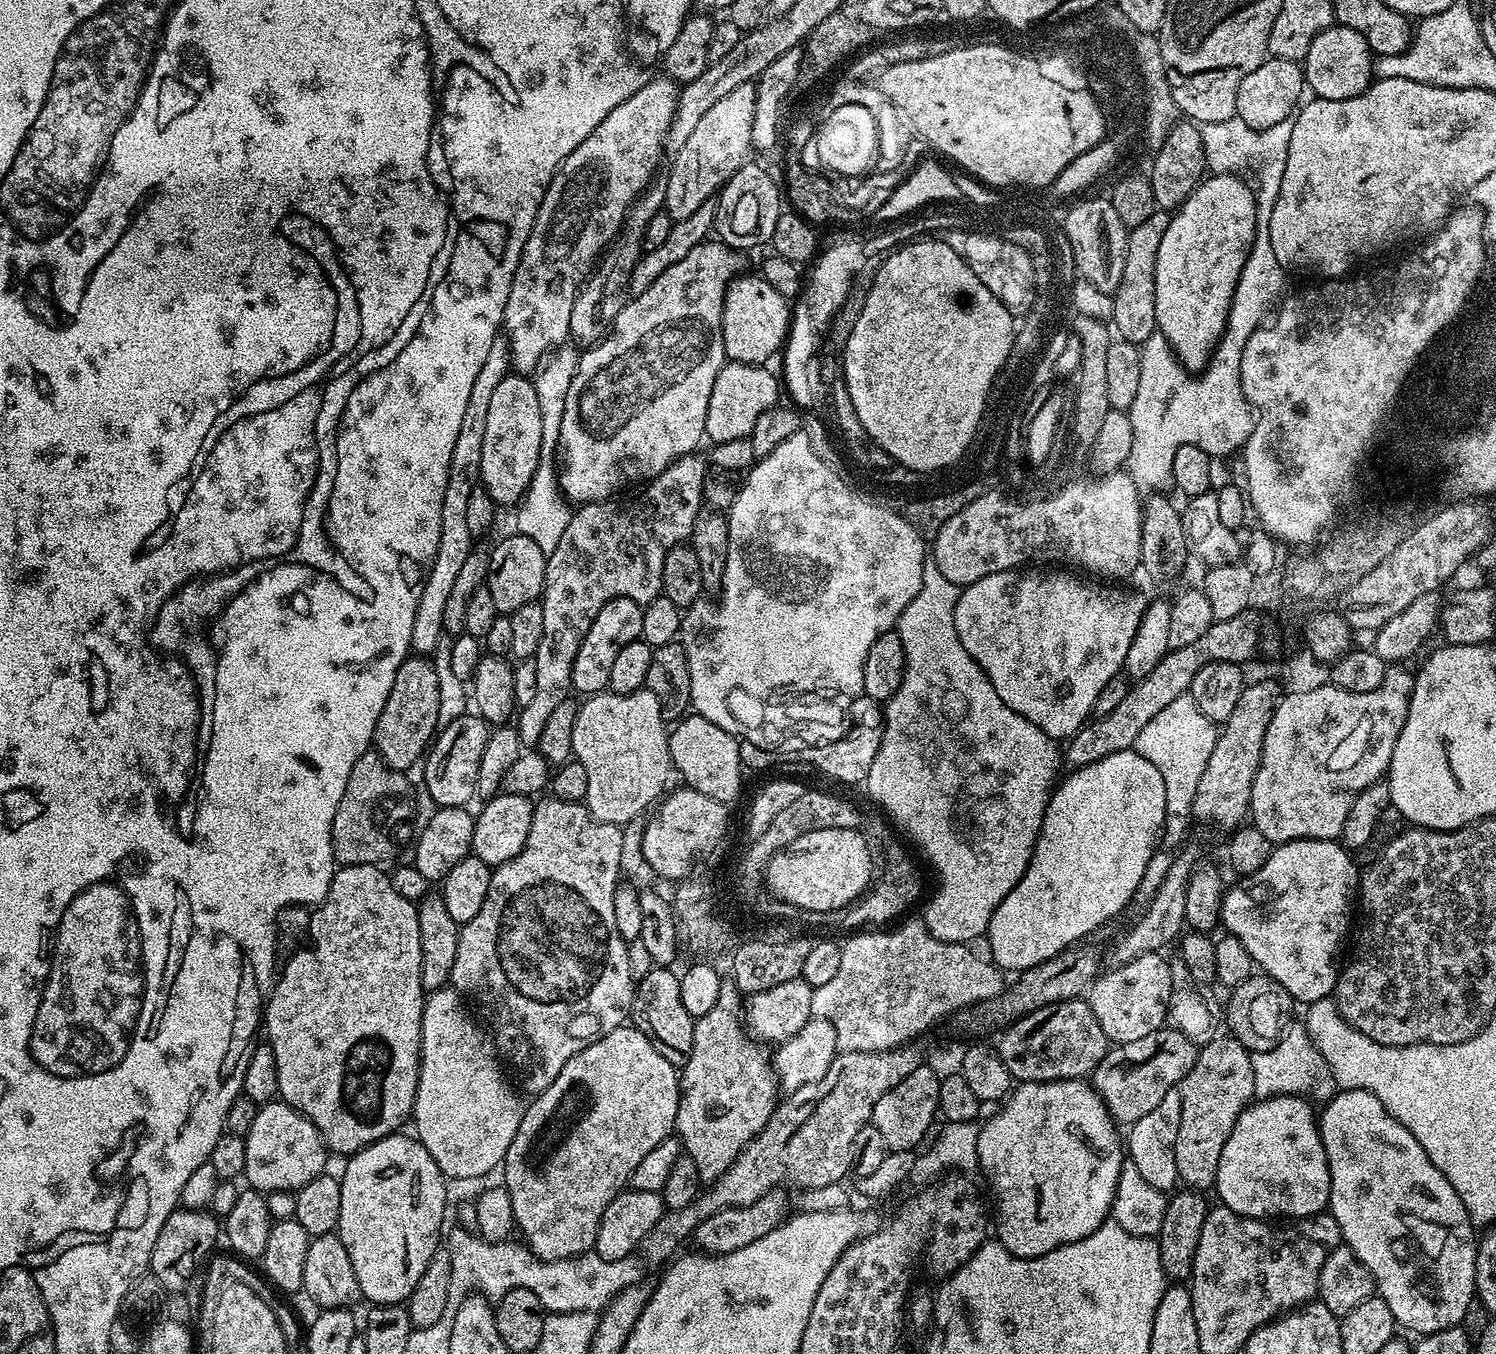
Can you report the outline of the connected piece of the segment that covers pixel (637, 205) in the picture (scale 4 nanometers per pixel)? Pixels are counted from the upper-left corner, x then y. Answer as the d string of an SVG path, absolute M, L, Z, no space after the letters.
M653 179L652 183L636 197L632 207L628 209L628 216L624 219L624 225L620 228L619 234L604 249L604 255L596 261L596 267L581 286L579 294L576 295L574 310L570 310L570 336L573 341L577 340L575 341L577 345L599 344L608 335L614 318L618 318L618 314L624 309L630 296L628 290L630 274L634 274L634 266L642 255L646 226L650 218L654 218L654 214L663 209L665 198L666 179Z

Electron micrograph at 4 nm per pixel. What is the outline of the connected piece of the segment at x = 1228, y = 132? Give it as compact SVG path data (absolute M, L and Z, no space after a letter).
M1234 115L1226 122L1201 124L1199 129L1202 134L1204 163L1209 173L1240 174L1243 173L1243 168L1253 168L1256 171L1256 237L1246 258L1246 266L1242 268L1242 274L1238 278L1236 293L1228 311L1228 326L1203 372L1187 372L1176 361L1168 340L1158 330L1150 334L1144 344L1139 345L1142 382L1138 382L1138 395L1127 410L1133 426L1133 445L1127 473L1144 494L1159 493L1172 484L1174 456L1182 446L1193 444L1206 450L1213 458L1228 456L1231 452L1239 453L1243 449L1252 433L1254 409L1242 390L1242 352L1246 350L1246 342L1250 342L1250 338L1269 319L1270 313L1285 295L1286 272L1280 267L1278 258L1274 258L1268 223L1272 217L1274 202L1282 190L1282 173L1286 171L1292 120L1283 120L1278 122L1278 126L1269 128L1251 128L1246 126L1246 122L1242 122L1240 116Z

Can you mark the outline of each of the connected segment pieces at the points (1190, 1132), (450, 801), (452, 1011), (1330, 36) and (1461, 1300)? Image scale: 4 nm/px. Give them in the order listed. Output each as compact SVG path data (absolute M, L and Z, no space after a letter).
M1231 1034L1217 1035L1197 1051L1196 1061L1178 1085L1182 1098L1182 1122L1178 1122L1178 1142L1174 1146L1174 1162L1178 1166L1179 1183L1192 1190L1208 1190L1216 1183L1218 1158L1234 1122L1256 1096L1251 1052Z
M465 714L462 717L454 719L454 722L446 726L445 729L439 730L438 735L433 739L427 753L425 764L425 780L423 784L423 791L428 791L428 796L433 800L433 805L439 806L441 808L462 808L465 807L469 802L468 799L473 799L476 796L476 783L478 782L478 766L482 763L482 750L486 750L486 742L488 741L488 734L490 731L490 725L488 721L483 720L479 714Z
M451 986L427 993L420 1035L418 1090L410 1120L413 1125L416 1123L415 1139L420 1141L430 1158L434 1158L445 1177L476 1180L495 1168L497 1171L503 1165L506 1150L510 1150L510 1142L514 1142L514 1134L518 1134L522 1103L520 1104L519 1098L516 1097L517 1089L512 1089L504 1081L505 1069L498 1059L495 1043L489 1039L483 1027L480 1029L468 1017L467 1010L460 1003L460 993Z
M1335 23L1318 34L1314 42L1310 42L1310 50L1303 58L1302 67L1304 83L1313 97L1322 100L1345 100L1362 94L1373 83L1374 53L1362 34Z
M1345 1088L1338 1091L1331 1101L1325 1103L1322 1110L1324 1113L1322 1111L1319 1113L1318 1123L1322 1146L1326 1150L1328 1169L1330 1170L1330 1198L1327 1211L1338 1222L1341 1241L1354 1253L1358 1262L1362 1262L1362 1266L1366 1266L1366 1270L1370 1270L1372 1281L1376 1283L1376 1292L1384 1299L1386 1306L1390 1306L1390 1314L1394 1314L1397 1325L1401 1329L1409 1328L1410 1331L1416 1332L1415 1334L1427 1334L1457 1327L1461 1323L1460 1319L1467 1314L1468 1307L1474 1304L1476 1245L1478 1243L1477 1229L1471 1218L1468 1217L1466 1206L1462 1206L1462 1198L1458 1198L1454 1186L1450 1186L1450 1182L1446 1182L1442 1170L1438 1170L1438 1166L1434 1166L1434 1162L1430 1162L1426 1150L1422 1150L1422 1146L1418 1146L1418 1138L1414 1138L1414 1134L1410 1134L1410 1130L1406 1130L1406 1126L1402 1126L1402 1122L1398 1122L1398 1118L1389 1114L1386 1106L1382 1106L1382 1102L1378 1102L1378 1098L1374 1098L1374 1094L1357 1088Z

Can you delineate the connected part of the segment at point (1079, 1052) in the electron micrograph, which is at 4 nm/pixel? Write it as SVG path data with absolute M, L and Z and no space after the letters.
M1084 998L1047 1004L1011 1021L1005 1028L1008 1029L1000 1036L998 1051L1016 1082L1087 1077L1110 1047L1107 1034L1098 1026L1098 1018L1094 1018L1092 1007Z

